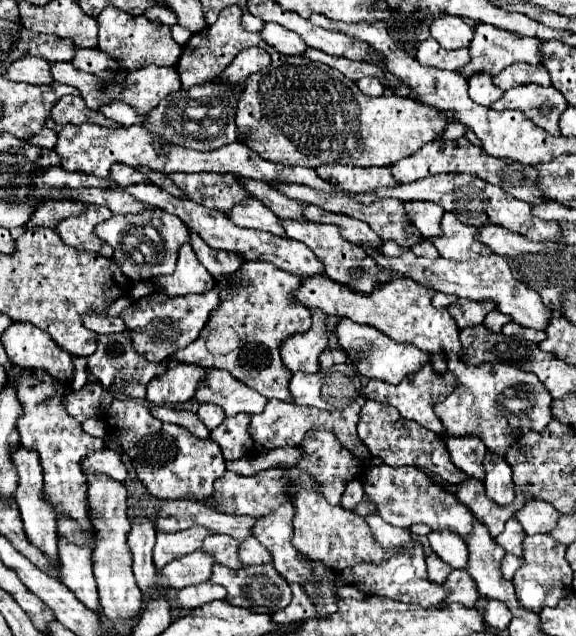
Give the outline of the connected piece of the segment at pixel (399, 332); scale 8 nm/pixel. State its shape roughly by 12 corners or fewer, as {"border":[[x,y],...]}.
{"border":[[406,277],[354,293],[302,279],[308,309],[366,323],[428,355],[458,355],[448,309]]}

